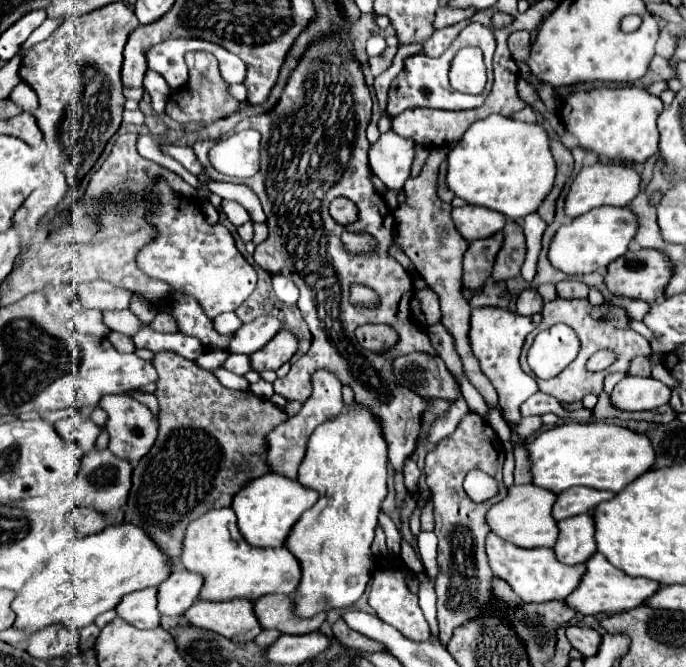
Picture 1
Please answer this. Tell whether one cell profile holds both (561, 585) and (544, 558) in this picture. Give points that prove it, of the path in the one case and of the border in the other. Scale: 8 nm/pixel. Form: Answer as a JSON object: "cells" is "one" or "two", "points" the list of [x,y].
{"cells":"one","points":[[540,580]]}

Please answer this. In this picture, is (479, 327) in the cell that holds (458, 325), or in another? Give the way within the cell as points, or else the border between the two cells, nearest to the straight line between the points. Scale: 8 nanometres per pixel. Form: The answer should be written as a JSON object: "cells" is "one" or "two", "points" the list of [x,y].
{"cells":"two","points":[[471,308],[470,345],[474,355],[480,362],[482,373],[488,377],[496,388],[500,404]]}

